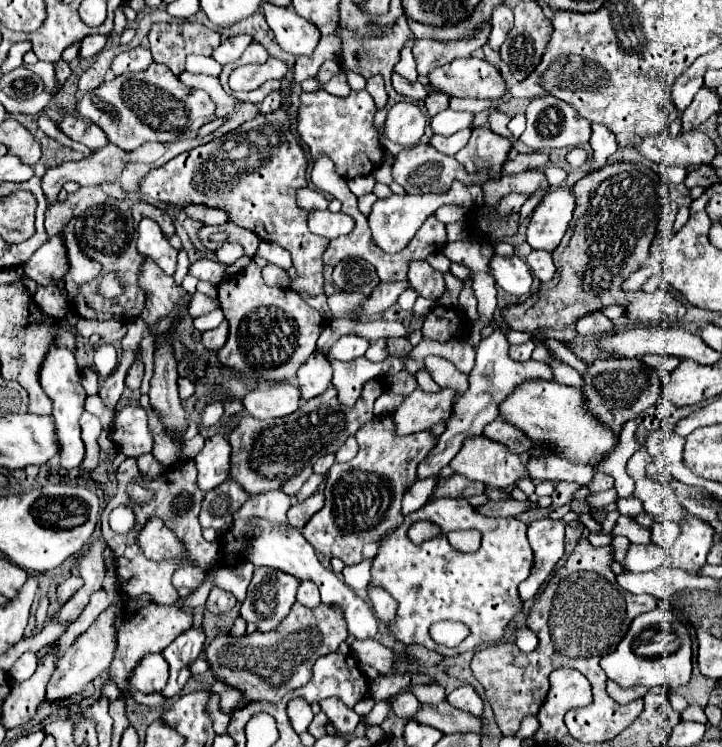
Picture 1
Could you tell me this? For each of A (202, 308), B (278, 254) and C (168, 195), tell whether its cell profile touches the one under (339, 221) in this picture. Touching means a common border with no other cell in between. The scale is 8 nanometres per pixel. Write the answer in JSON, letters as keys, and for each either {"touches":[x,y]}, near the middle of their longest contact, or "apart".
{"A":"apart","B":"apart","C":{"touches":[314,232]}}

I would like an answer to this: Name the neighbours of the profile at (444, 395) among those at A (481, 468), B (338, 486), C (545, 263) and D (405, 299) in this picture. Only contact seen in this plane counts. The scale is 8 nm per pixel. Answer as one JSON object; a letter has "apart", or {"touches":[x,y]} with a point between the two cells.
{"A":"apart","B":{"touches":[407,433]},"C":"apart","D":"apart"}

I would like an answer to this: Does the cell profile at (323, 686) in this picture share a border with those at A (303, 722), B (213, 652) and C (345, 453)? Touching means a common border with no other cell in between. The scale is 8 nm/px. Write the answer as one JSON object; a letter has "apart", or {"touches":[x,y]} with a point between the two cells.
{"A":{"touches":[304,697]},"B":{"touches":[312,669]},"C":"apart"}

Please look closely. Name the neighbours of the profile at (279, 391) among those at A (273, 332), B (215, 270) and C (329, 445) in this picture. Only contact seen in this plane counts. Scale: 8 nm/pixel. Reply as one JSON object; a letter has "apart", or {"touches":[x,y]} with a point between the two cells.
{"A":{"touches":[283,382]},"B":"apart","C":{"touches":[274,417]}}

